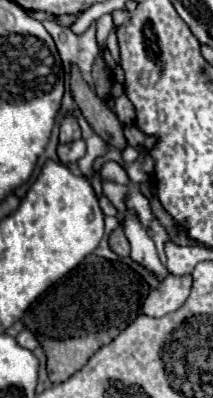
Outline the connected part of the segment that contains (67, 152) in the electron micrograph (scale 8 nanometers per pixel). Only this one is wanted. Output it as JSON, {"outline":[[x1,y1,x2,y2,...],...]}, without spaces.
{"outline":[[74,140,72,144,60,144,58,146,58,158,62,164,70,164,70,162,78,162,86,152,86,144,84,140]]}

